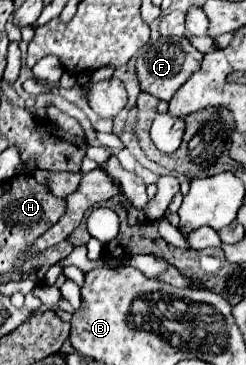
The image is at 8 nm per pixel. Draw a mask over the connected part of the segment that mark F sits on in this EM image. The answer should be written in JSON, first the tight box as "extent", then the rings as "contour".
{"extent":[136,37,202,101],"contour":[[[160,37],[154,45],[148,45],[148,49],[140,51],[136,55],[136,77],[140,83],[140,91],[160,99],[160,101],[170,101],[170,97],[184,85],[184,81],[190,79],[190,75],[200,67],[202,57],[198,57],[198,49],[194,49],[190,43],[186,43],[184,37]]]}

